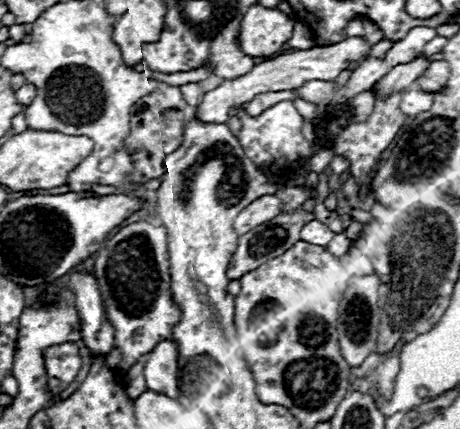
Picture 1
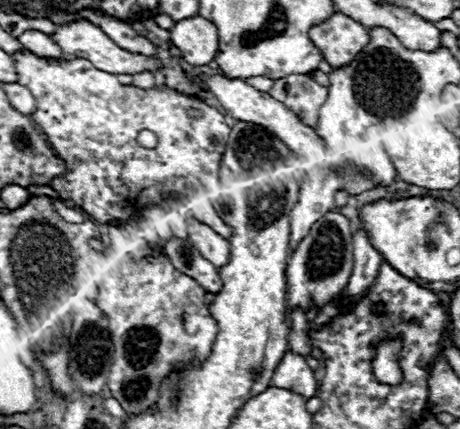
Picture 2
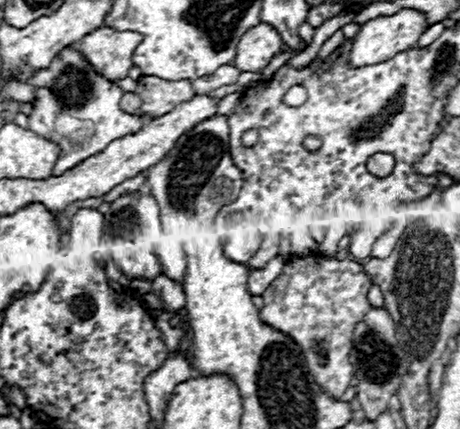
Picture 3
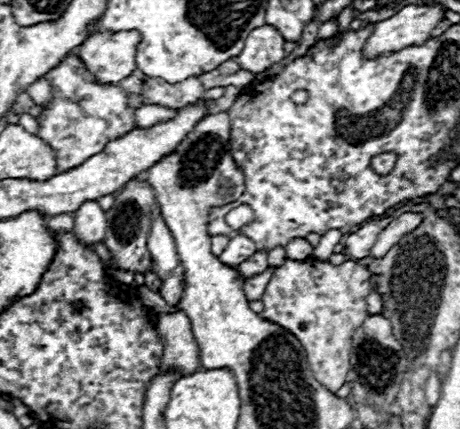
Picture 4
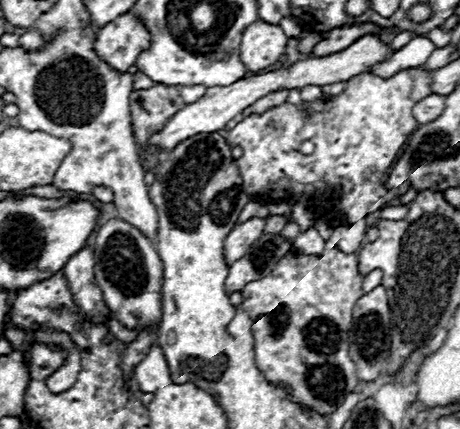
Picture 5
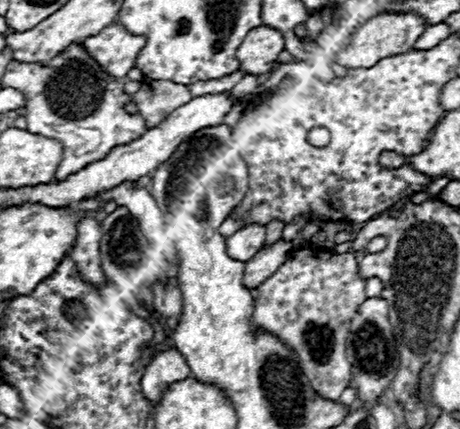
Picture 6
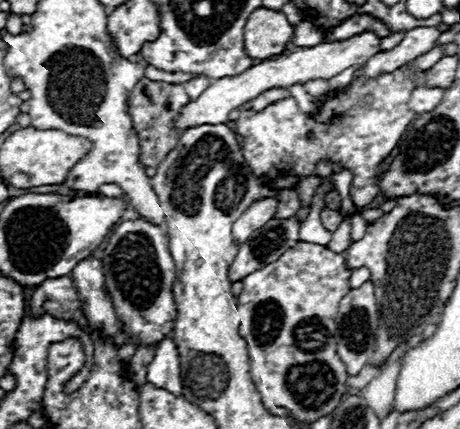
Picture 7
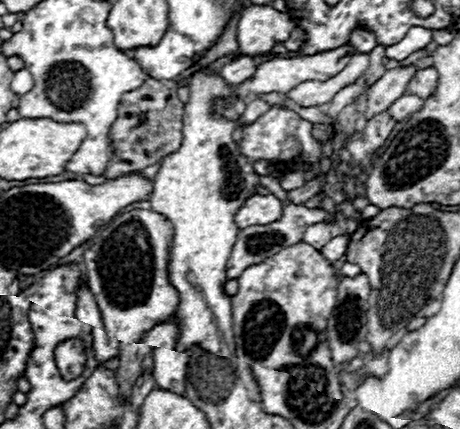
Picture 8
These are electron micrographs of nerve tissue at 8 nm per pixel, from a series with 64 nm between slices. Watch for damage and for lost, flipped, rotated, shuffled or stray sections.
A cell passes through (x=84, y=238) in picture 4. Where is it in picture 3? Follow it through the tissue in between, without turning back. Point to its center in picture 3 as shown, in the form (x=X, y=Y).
(x=88, y=224)

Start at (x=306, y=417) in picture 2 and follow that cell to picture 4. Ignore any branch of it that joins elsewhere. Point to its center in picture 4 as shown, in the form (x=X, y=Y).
(x=201, y=418)

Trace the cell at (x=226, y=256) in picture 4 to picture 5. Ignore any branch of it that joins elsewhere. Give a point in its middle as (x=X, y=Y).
(x=244, y=236)

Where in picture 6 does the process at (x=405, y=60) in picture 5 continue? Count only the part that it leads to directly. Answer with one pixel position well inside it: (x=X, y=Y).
(x=434, y=35)

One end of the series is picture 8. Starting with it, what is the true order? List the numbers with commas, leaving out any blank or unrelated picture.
8, 1, 7, 5, 2, 6, 3, 4

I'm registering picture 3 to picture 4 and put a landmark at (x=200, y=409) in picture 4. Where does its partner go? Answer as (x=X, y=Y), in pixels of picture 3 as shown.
(x=204, y=408)

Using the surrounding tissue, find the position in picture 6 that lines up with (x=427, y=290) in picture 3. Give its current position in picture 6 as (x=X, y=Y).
(x=427, y=287)

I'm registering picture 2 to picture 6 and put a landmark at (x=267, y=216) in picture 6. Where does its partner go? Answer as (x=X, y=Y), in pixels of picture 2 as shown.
(x=191, y=220)

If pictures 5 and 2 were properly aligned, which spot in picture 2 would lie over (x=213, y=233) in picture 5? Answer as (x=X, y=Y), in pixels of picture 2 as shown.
(x=234, y=230)

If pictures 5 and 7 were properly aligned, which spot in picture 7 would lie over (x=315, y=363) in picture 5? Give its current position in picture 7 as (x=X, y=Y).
(x=303, y=363)

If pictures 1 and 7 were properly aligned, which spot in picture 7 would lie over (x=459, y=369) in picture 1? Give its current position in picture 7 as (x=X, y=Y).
(x=454, y=372)

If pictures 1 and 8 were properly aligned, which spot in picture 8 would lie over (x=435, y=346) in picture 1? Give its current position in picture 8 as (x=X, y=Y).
(x=426, y=351)

